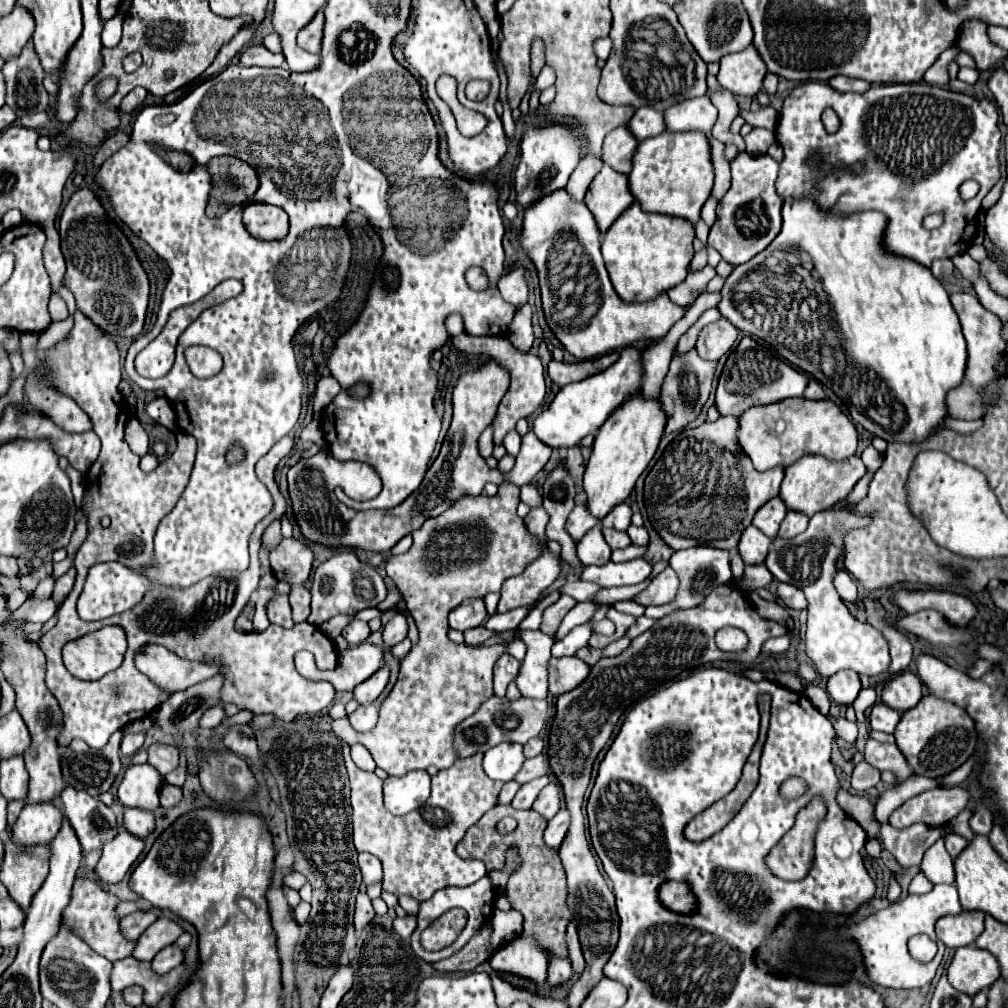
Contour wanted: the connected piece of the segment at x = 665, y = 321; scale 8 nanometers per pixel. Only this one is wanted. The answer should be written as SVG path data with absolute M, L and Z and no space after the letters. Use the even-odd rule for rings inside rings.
M565 189L555 191L555 195L547 195L547 199L541 199L539 203L535 203L535 207L525 209L519 243L537 269L541 303L549 329L557 335L561 345L579 361L603 357L605 353L631 347L641 339L661 339L685 313L685 307L671 303L665 291L649 301L631 303L623 301L615 293L601 259L601 231L595 215L587 209L587 205L575 203ZM551 253L555 253L559 261L565 263L565 269L559 277L569 277L575 281L575 291L569 297L555 299L553 295L547 267Z

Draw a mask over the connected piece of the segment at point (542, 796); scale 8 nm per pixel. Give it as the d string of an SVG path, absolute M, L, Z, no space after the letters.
M553 781L539 793L539 797L533 803L533 809L541 813L545 819L551 819L561 809L561 801L563 801L563 787L557 781Z

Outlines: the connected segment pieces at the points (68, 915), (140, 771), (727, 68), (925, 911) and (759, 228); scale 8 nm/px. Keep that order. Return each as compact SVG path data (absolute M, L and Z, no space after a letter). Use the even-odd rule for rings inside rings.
M77 877L75 879L75 887L73 887L73 899L67 905L65 913L63 913L63 923L75 933L79 935L79 939L83 939L95 953L107 957L109 961L121 961L125 957L131 957L133 949L135 949L135 941L127 939L121 931L121 917L117 913L117 905L119 905L119 897L107 893L99 881L89 879L89 877Z
M149 763L131 765L125 771L117 797L125 807L139 807L139 809L155 811L159 807L161 785L163 785L163 777L153 765Z
M753 45L739 53L725 55L719 65L721 69L717 79L723 89L743 97L755 97L761 91L767 67Z
M935 885L927 895L907 895L905 899L892 903L861 921L853 921L851 927L845 929L845 935L848 935L846 938L852 938L857 943L863 955L867 977L871 977L871 983L893 989L923 987L933 981L945 951L945 945L935 935L935 921L941 915L959 913L959 911L961 911L961 903L957 899L955 885ZM917 933L927 933L933 941L939 943L939 951L935 959L929 963L921 963L907 953L907 939Z
M739 153L731 161L731 189L717 205L717 221L709 231L709 245L721 253L721 257L733 267L751 261L757 253L781 231L781 205L783 199L775 191L779 163L769 155L747 155Z

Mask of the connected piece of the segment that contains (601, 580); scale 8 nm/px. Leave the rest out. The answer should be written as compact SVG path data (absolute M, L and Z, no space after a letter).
M639 557L633 561L625 561L625 563L609 561L607 565L601 565L601 567L595 567L595 565L585 567L581 573L581 579L599 583L603 587L619 587L619 585L641 583L649 575L651 575L651 563Z

